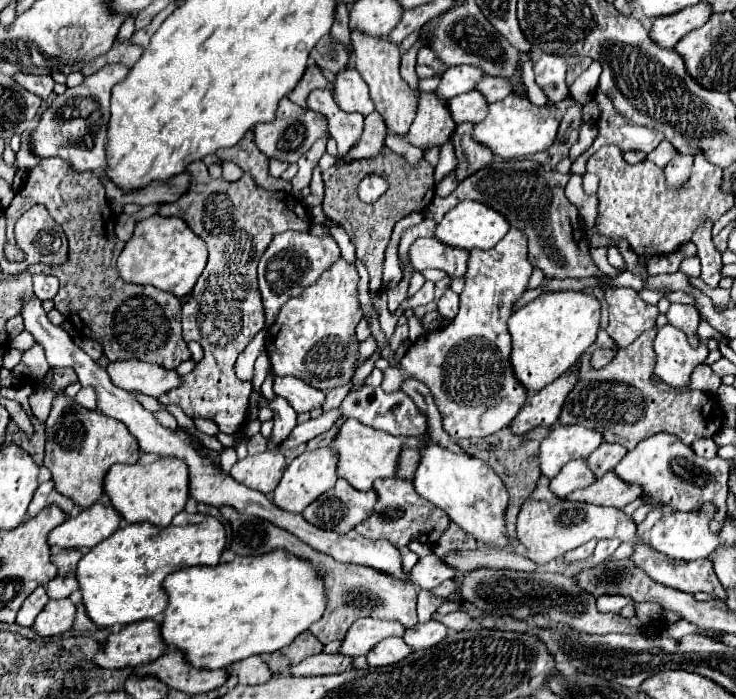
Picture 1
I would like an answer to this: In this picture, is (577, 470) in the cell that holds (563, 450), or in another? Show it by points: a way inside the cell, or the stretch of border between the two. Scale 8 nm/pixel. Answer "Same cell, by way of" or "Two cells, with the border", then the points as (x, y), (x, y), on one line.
Two cells, with the border (549, 480), (552, 480), (562, 470), (562, 467), (564, 467), (564, 465), (567, 465), (570, 461), (585, 458)

